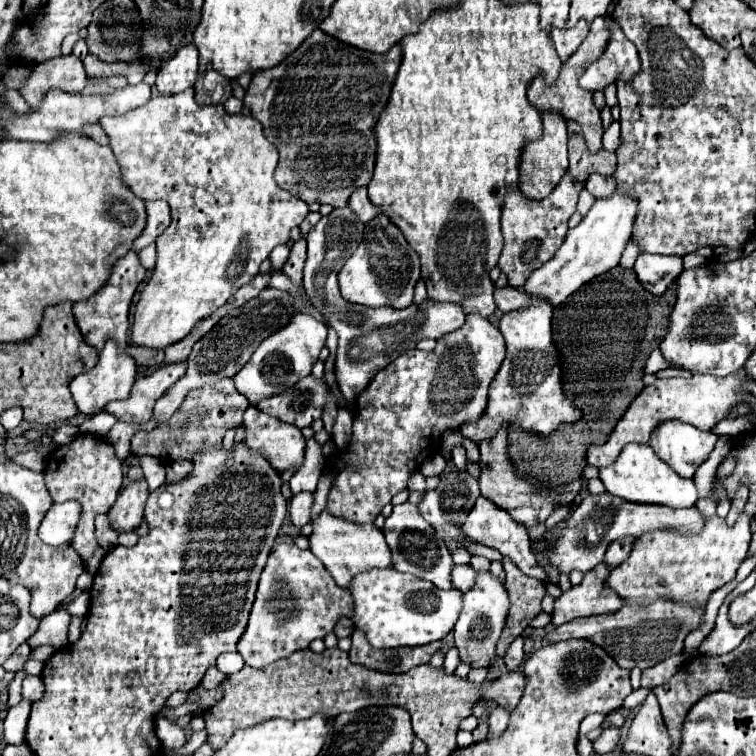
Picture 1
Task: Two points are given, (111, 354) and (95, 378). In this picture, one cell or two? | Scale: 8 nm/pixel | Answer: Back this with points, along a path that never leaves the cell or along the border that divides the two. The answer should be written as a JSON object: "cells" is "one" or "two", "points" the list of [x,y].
{"cells":"one","points":[[106,369]]}

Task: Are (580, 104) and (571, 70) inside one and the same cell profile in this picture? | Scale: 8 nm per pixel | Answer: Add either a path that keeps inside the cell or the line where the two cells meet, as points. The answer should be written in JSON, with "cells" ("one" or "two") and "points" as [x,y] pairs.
{"cells":"one","points":[[577,94]]}

